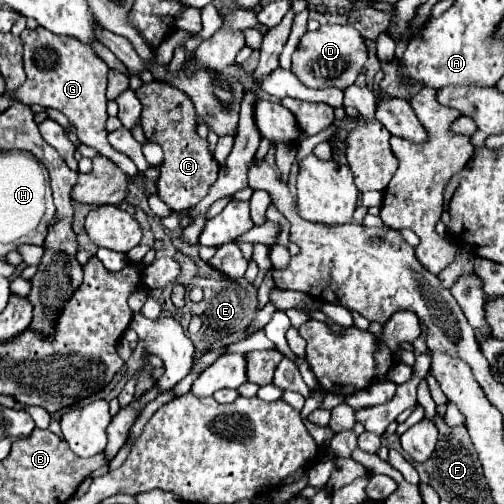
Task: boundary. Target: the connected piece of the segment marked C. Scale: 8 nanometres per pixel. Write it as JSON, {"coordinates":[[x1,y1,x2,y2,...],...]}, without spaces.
{"coordinates":[[164,81,142,83,136,91,142,103,142,129,146,137,158,143,164,151,164,163,160,167,158,195,172,211,184,211,194,207,206,197,208,189,218,177,218,163,208,151,208,141,196,131,197,121,194,105,185,93,172,89]]}

